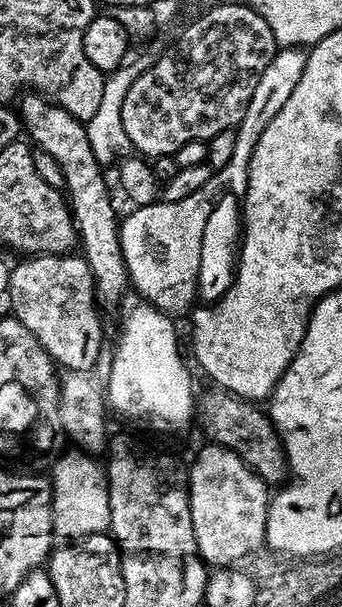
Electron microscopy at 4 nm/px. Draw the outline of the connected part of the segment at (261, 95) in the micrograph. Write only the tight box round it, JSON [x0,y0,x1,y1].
[119,47,307,316]

